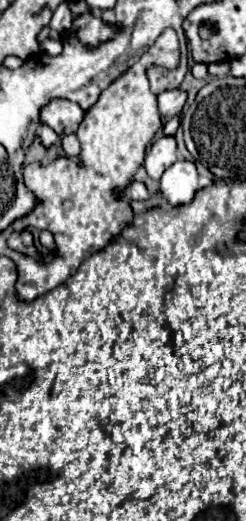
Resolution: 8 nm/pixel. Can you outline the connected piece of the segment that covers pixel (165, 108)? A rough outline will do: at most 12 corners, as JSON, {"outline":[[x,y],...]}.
{"outline":[[182,89],[158,95],[162,117],[178,115],[188,99]]}

